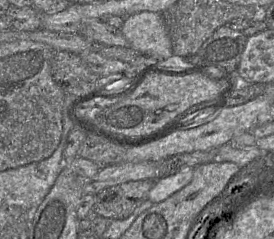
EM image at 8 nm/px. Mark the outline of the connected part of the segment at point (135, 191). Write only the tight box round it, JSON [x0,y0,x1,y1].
[93,181,154,220]

